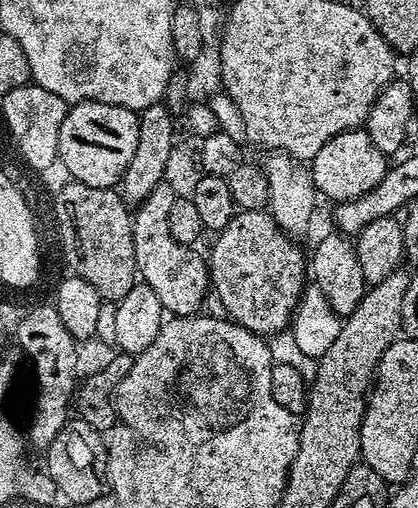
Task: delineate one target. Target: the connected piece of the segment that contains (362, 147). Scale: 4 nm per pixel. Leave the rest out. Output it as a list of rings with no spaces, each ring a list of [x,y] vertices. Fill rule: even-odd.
[[[367,129],[343,130],[334,136],[310,160],[310,177],[313,186],[321,195],[333,198],[333,203],[354,201],[372,188],[384,176],[390,167],[389,159],[370,140]]]

